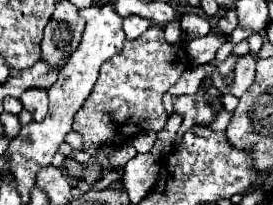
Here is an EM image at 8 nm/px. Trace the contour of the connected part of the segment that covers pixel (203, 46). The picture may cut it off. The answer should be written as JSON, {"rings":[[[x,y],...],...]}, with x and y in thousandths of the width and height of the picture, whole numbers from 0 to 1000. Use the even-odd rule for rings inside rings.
{"rings":[[[773,151],[751,180],[685,200],[685,268],[707,317],[758,317],[788,298],[788,268],[810,220],[824,220],[846,190],[846,171],[795,171],[795,151]]]}

